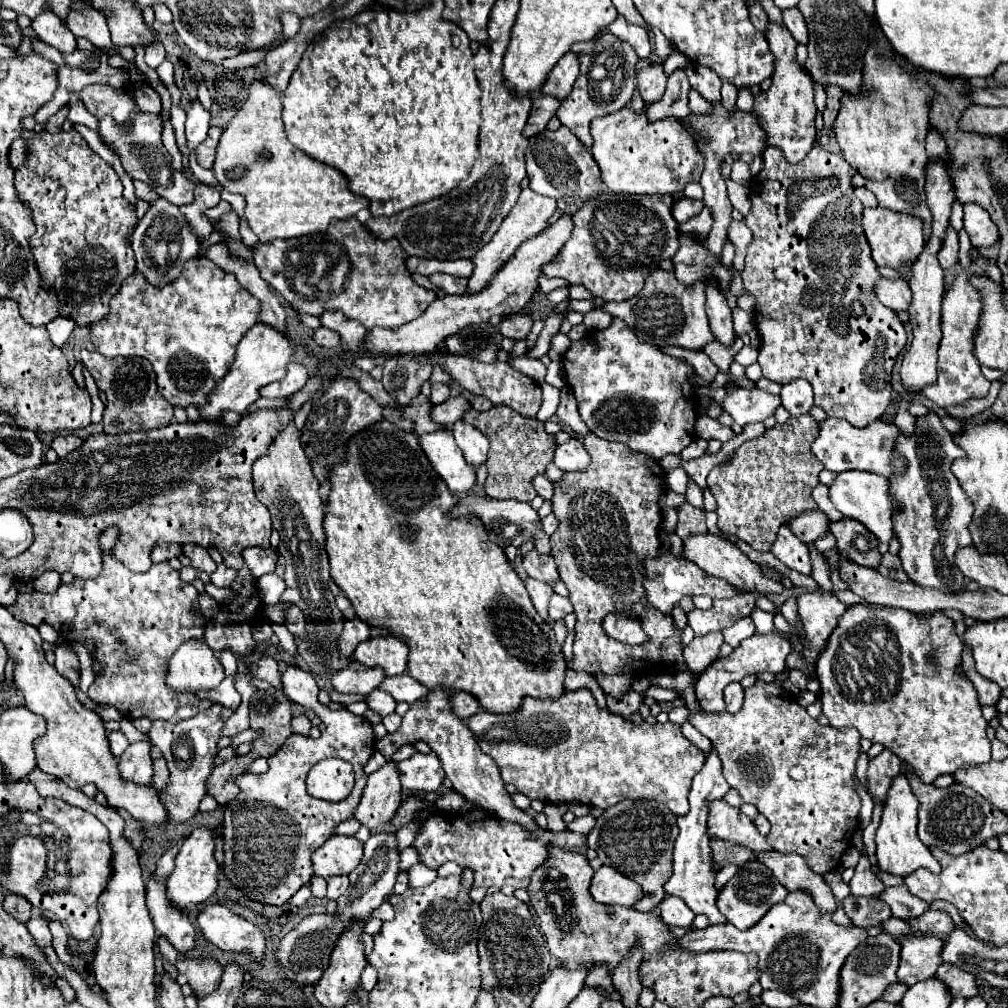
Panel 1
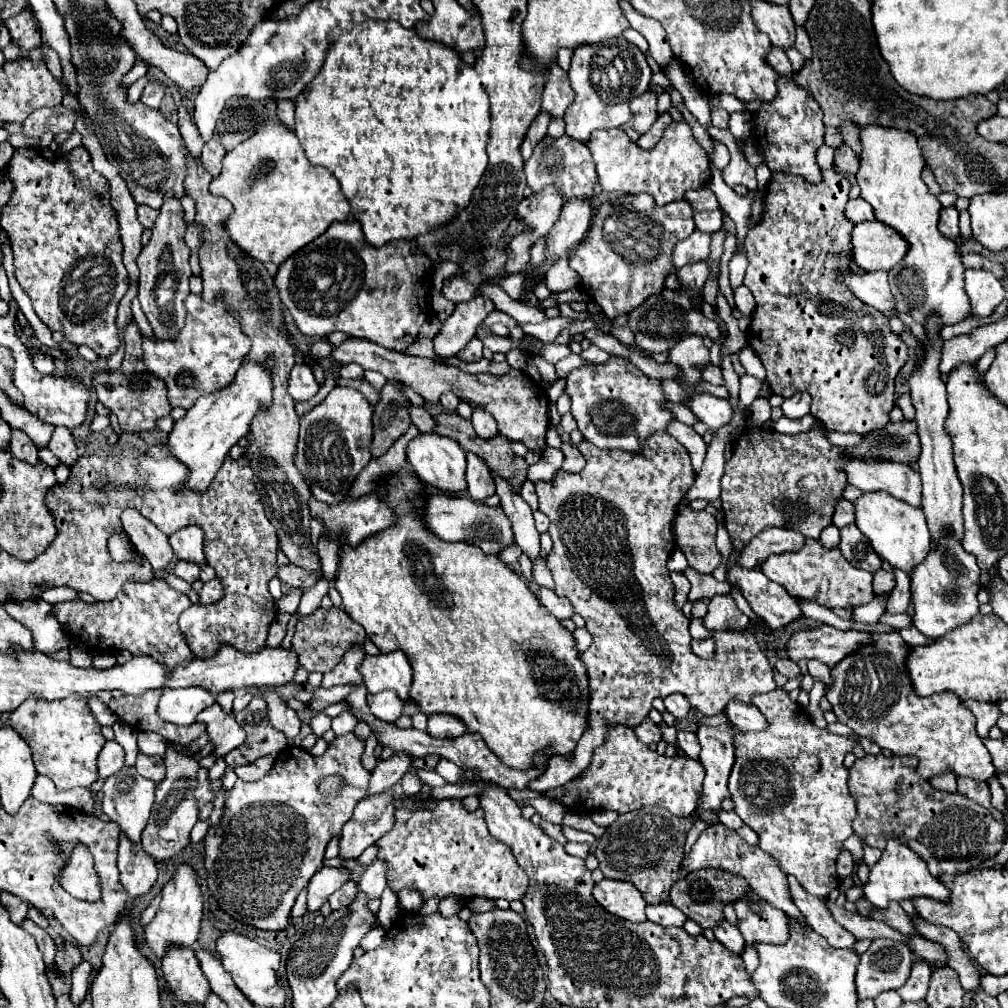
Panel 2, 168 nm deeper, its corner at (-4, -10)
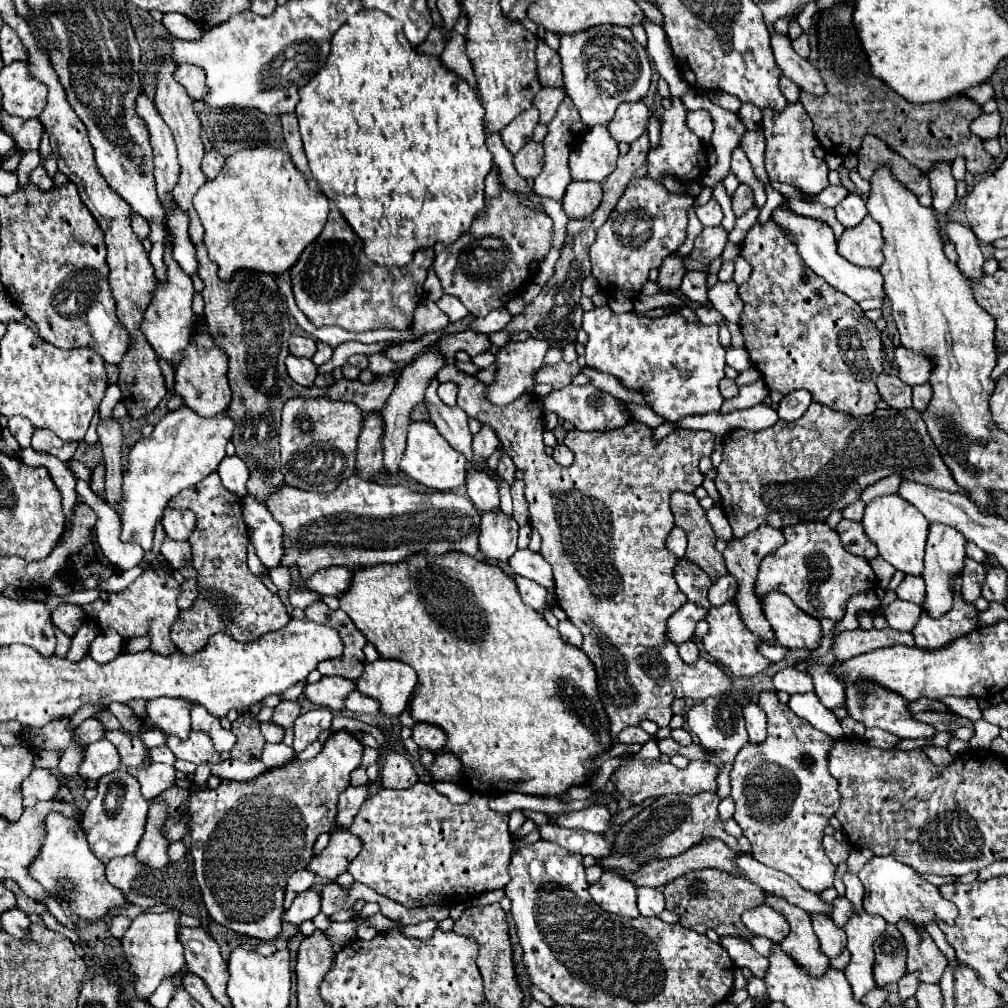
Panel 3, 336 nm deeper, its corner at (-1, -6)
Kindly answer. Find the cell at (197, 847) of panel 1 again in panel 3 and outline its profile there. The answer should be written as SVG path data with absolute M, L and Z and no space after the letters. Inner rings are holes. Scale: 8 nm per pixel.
M172 906L164 914L140 914L132 920L132 926L122 938L124 956L130 962L130 968L136 976L136 992L140 998L150 998L150 994L160 986L160 982L176 974L184 966L184 946L178 940L182 912Z

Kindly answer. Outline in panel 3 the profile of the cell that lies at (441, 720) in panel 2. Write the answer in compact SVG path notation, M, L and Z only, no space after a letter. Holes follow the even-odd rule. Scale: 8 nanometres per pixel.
M416 722L414 724L414 734L412 740L422 748L422 750L442 750L446 744L446 732L436 726L436 724L428 724L428 722Z

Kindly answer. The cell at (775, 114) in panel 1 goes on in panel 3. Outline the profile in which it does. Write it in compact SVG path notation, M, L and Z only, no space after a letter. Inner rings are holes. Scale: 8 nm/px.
M788 102L784 110L762 110L762 130L766 136L766 172L770 182L786 182L806 194L818 194L828 186L828 166L814 154L818 146L812 120L798 102Z

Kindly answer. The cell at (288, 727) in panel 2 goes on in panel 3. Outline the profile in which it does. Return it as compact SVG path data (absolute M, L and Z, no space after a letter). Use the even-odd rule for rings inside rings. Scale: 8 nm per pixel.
M264 722L264 724L260 724L260 728L262 728L266 742L282 742L284 732L286 732L282 726L278 726L274 722Z

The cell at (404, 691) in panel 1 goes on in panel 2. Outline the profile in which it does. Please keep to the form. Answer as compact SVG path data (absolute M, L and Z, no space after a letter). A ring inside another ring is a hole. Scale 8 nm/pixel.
M379 692L379 694L367 694L367 706L373 716L385 722L395 722L403 712L405 702L399 700L395 692Z

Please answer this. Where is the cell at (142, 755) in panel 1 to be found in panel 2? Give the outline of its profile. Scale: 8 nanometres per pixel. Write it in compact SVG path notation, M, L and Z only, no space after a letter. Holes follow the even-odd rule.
M123 768L115 776L107 778L103 784L103 802L101 810L109 818L109 822L119 824L119 830L133 842L141 842L141 832L147 826L151 806L153 806L153 796L155 796L155 782L143 778L137 774L135 768Z

